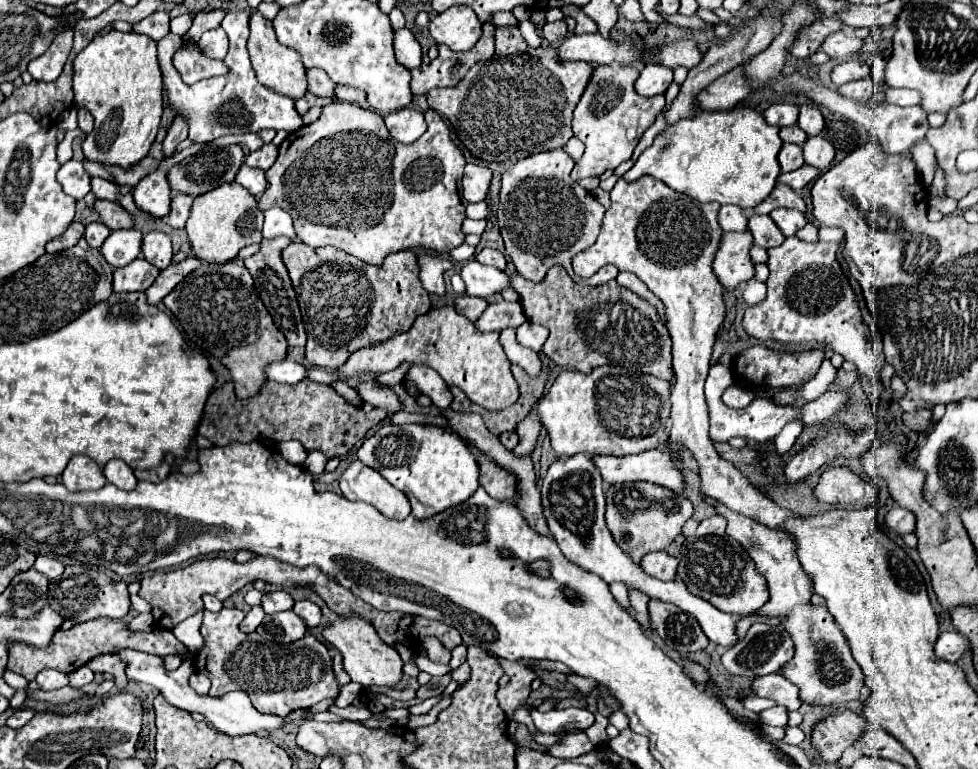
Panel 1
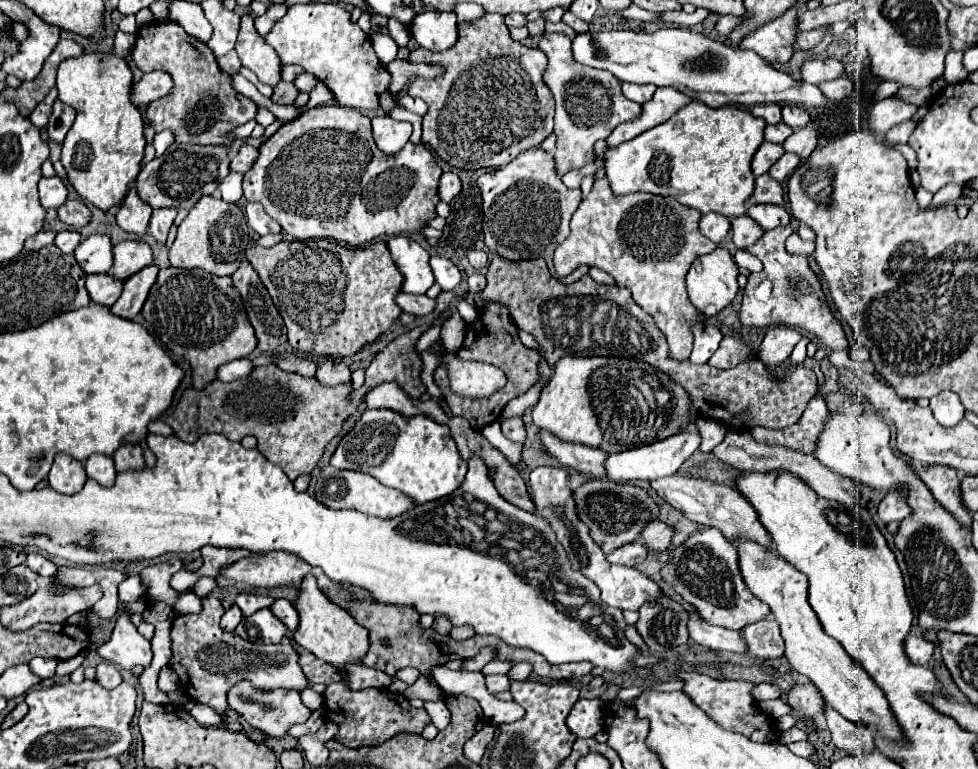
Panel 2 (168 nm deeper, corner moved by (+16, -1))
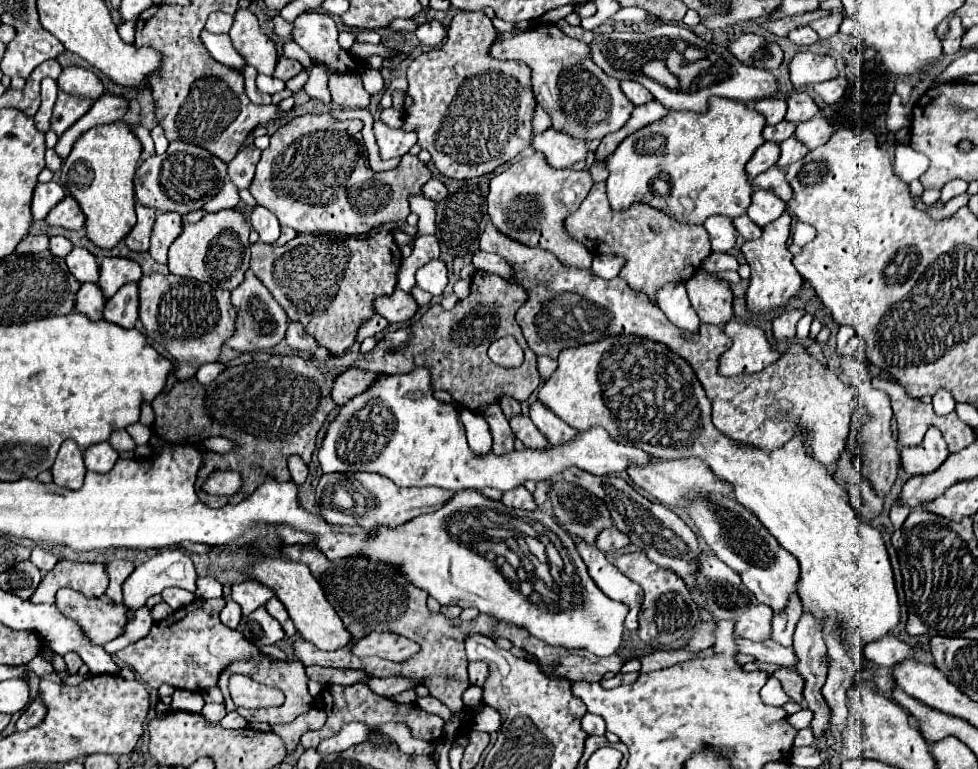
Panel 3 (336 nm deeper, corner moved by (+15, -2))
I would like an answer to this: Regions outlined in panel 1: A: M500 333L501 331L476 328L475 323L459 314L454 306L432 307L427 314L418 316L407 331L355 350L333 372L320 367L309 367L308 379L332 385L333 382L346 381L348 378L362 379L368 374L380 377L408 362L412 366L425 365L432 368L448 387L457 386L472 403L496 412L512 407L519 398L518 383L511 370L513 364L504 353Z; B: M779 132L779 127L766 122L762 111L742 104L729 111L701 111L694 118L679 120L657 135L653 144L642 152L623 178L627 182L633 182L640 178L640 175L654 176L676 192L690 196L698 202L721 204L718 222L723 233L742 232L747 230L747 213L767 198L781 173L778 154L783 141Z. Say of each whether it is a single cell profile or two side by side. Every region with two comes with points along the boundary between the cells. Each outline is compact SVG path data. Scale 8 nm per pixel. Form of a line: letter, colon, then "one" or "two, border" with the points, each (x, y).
A: one
B: two, border (721, 205), (735, 204), (747, 212)

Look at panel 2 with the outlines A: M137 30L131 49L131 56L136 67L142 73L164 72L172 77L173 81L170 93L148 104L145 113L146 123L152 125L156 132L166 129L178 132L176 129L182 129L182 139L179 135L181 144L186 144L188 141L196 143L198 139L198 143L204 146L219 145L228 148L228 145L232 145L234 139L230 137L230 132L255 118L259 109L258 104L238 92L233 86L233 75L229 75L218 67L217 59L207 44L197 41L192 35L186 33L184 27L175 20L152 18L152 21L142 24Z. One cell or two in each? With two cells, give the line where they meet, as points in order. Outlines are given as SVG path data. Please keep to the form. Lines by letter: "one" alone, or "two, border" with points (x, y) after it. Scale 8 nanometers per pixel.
A: one

